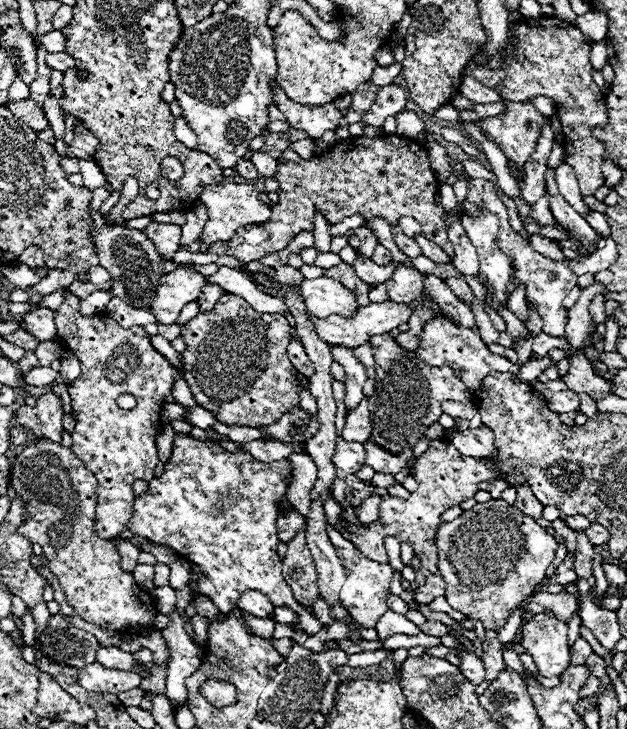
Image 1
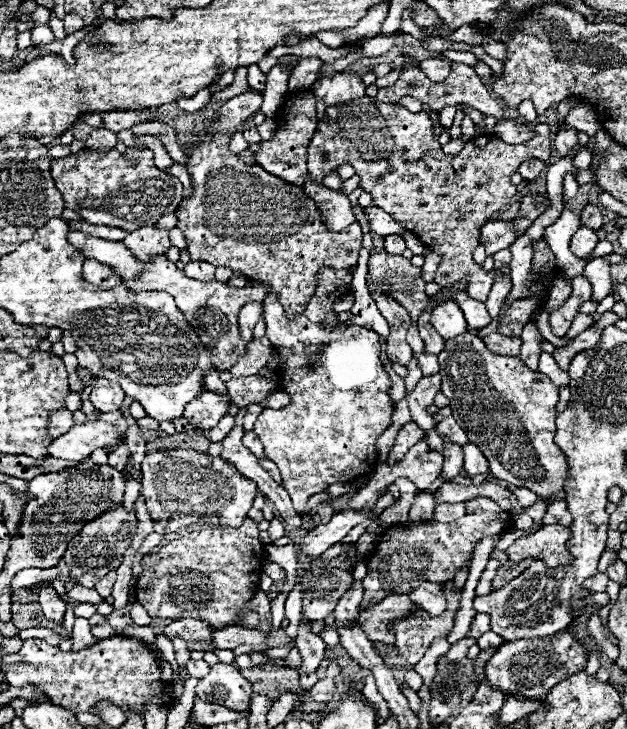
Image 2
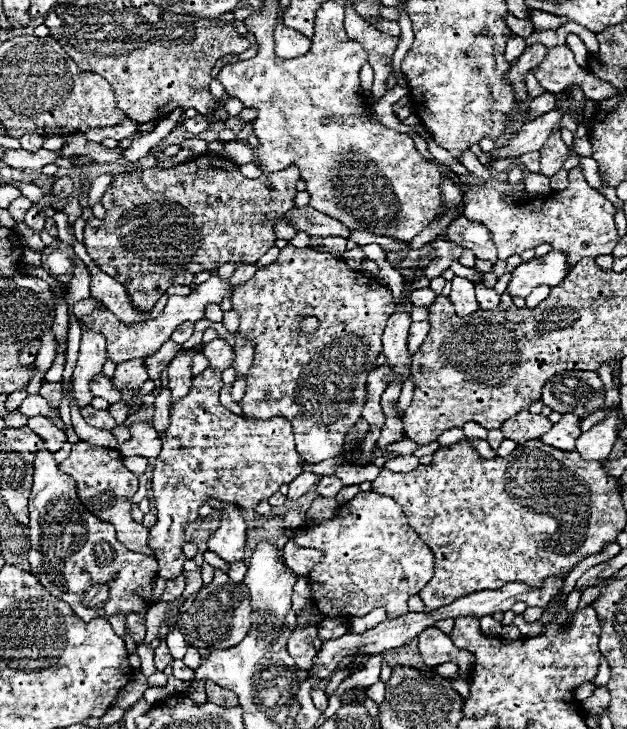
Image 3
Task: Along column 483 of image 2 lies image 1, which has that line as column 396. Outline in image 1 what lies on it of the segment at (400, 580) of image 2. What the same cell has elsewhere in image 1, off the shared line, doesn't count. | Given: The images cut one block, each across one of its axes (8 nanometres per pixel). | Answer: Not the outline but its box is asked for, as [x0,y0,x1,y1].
[340,440,500,604]

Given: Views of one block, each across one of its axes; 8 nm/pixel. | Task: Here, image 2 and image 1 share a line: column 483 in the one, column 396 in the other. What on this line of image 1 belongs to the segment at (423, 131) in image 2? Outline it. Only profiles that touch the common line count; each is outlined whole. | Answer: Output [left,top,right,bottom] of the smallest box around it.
[210,134,444,302]

